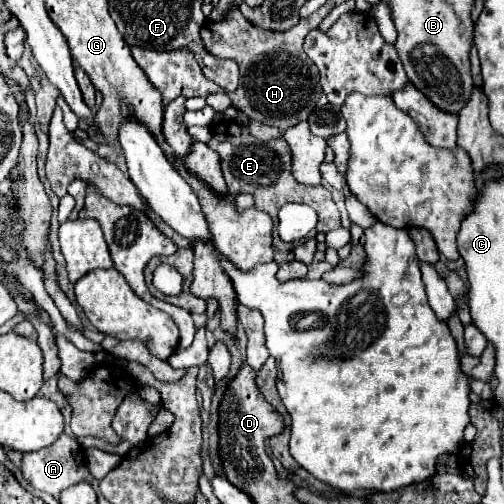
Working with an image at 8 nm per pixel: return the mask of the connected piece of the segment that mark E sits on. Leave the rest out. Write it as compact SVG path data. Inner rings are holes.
M222 121L218 125L212 127L212 139L208 143L212 149L216 149L220 153L220 161L222 161L222 173L228 185L228 191L232 195L238 193L252 193L256 199L256 207L260 207L260 211L266 211L276 225L276 215L278 209L286 203L306 203L312 205L314 211L318 213L318 227L316 227L316 235L318 233L328 233L332 229L340 227L340 213L338 207L332 201L332 195L328 189L324 187L304 187L300 185L290 171L290 149L288 143L280 137L280 139L272 139L272 141L260 141L256 137L250 135L248 127L238 125L234 121Z

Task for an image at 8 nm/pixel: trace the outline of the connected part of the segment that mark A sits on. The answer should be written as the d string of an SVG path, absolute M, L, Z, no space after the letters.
M60 435L56 439L56 443L52 443L48 449L40 449L36 453L24 453L22 457L22 465L20 465L20 471L24 475L24 479L38 491L46 491L54 497L58 497L64 489L76 485L76 483L82 483L90 477L86 465L84 465L84 453L82 453L82 447L78 445L76 437L70 437L70 435Z

